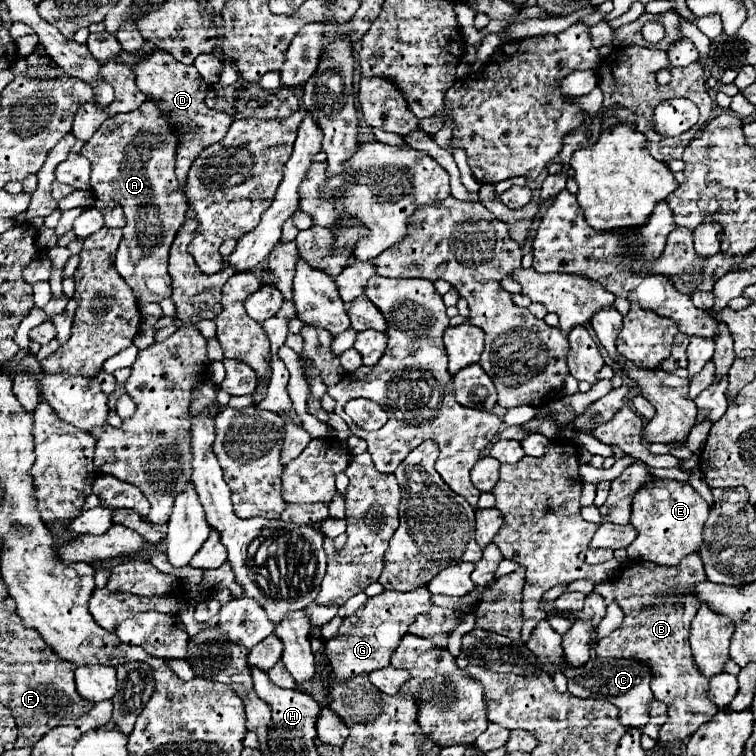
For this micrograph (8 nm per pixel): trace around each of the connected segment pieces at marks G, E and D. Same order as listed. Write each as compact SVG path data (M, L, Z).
M426 586L414 588L414 592L398 592L398 590L384 590L382 594L370 598L364 610L344 618L338 636L324 644L324 654L332 664L334 678L350 678L358 672L374 672L380 668L390 666L390 656L394 648L400 644L402 636L408 632L408 626L416 620L418 614L428 612L432 608L432 594Z
M654 480L646 482L632 502L630 524L638 530L636 540L626 548L632 560L648 560L662 566L678 566L690 552L702 548L702 530L708 518L710 506L698 492L684 482L676 480Z
M154 50L152 54L148 54L144 60L136 64L134 74L136 74L136 86L158 104L158 108L174 128L174 134L178 136L176 176L182 190L186 190L186 174L190 172L190 164L194 164L194 160L202 154L204 148L212 146L214 142L222 140L222 136L226 136L232 118L206 106L204 98L208 84L204 84L194 66L186 66L174 60L174 56L170 56L170 52L166 50Z

